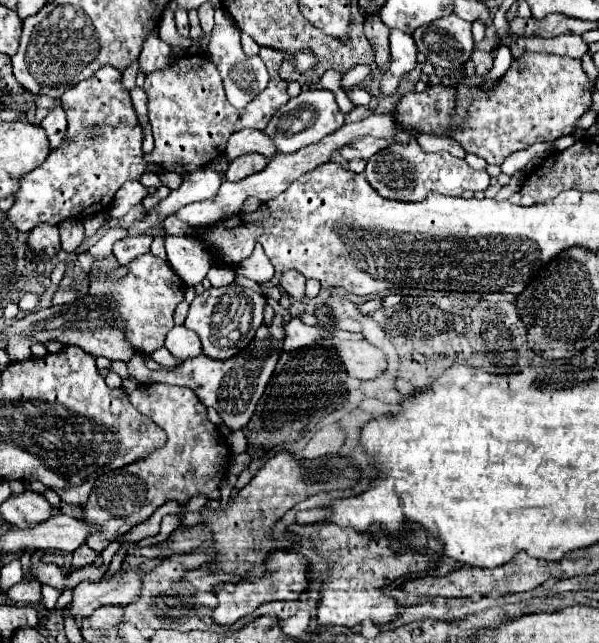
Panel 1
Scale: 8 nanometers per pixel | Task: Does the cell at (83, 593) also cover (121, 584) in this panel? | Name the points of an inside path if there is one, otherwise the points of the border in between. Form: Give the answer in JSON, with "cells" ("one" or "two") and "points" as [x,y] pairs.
{"cells":"one","points":[[102,590]]}

